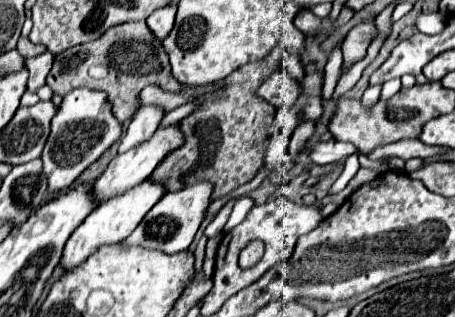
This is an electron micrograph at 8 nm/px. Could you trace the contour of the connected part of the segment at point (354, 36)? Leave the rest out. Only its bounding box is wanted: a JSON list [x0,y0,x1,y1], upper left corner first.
[343,22,373,74]

